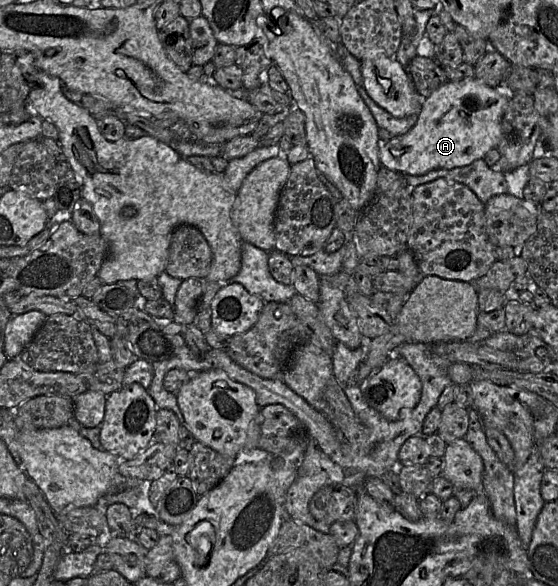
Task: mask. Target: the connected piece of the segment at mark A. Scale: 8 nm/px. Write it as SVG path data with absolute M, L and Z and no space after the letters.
M476 77L448 81L423 100L416 124L406 134L392 137L380 149L380 163L403 175L469 165L498 146L508 102L496 88Z

